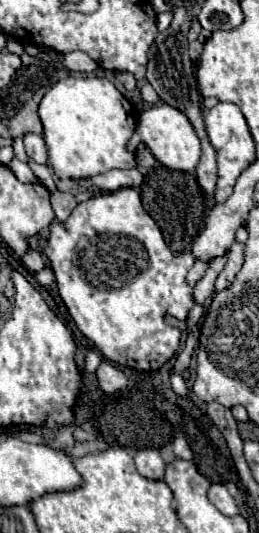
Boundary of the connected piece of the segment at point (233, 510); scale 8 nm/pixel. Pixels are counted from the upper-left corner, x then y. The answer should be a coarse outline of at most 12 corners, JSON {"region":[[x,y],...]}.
{"region":[[212,485],[208,499],[222,515],[238,515],[224,485]]}

